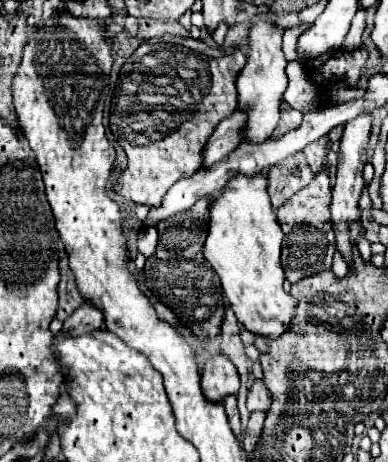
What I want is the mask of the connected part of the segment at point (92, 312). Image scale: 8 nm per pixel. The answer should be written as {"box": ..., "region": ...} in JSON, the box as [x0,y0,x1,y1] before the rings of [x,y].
{"box":[64,301,104,335],"region":[[[84,301],[66,321],[64,321],[64,331],[78,335],[78,333],[90,333],[94,329],[100,329],[104,321],[104,315],[100,309],[88,301]]]}

